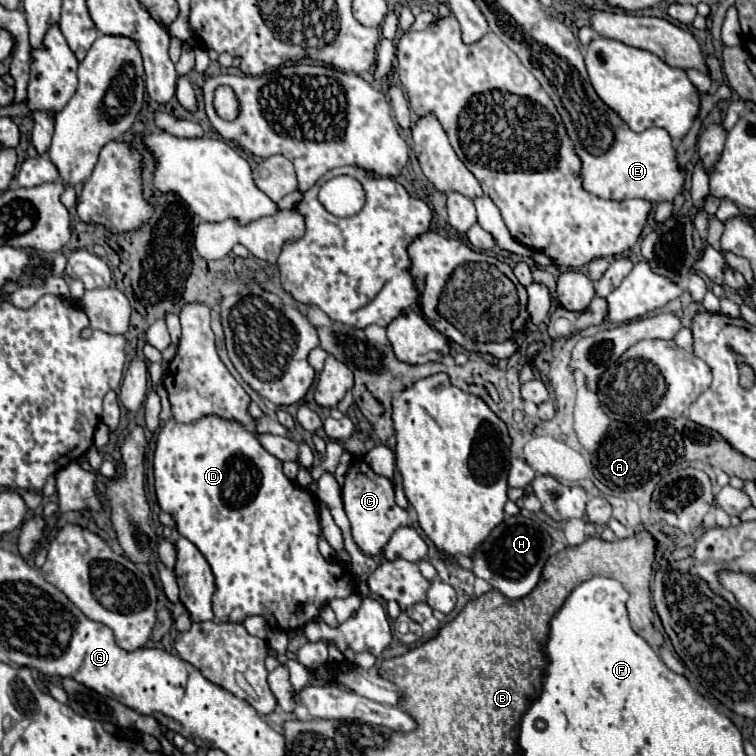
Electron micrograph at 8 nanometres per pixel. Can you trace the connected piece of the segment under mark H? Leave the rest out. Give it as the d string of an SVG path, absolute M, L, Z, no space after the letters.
M522 514L510 516L504 522L500 522L490 532L488 540L484 540L474 550L474 554L470 558L472 572L474 572L474 576L492 584L492 588L502 592L506 598L520 600L520 598L528 596L528 592L532 592L532 588L536 588L536 584L540 580L540 568L544 566L544 560L548 560L548 556L550 556L550 546L552 546L552 538L540 524L536 524L534 520L530 520Z

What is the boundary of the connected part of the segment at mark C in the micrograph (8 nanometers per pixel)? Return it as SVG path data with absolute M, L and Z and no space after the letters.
M362 472L348 474L344 490L342 490L342 502L346 508L348 520L352 524L352 536L356 540L358 548L368 556L378 556L384 550L384 546L388 544L394 530L410 524L408 512L404 508L400 508L394 500L392 482L382 476L376 476L372 480L368 474L362 474Z

